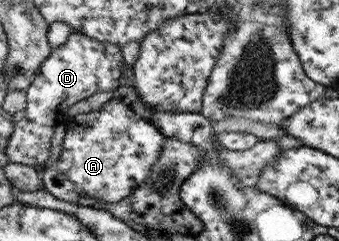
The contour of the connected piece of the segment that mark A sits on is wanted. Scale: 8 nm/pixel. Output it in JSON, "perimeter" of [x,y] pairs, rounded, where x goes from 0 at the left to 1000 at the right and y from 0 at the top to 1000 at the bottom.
{"perimeter":[[[324,411],[292,456],[215,490],[159,693],[209,743],[242,809],[342,842],[383,817],[437,747],[475,647],[487,560],[354,411]]]}

